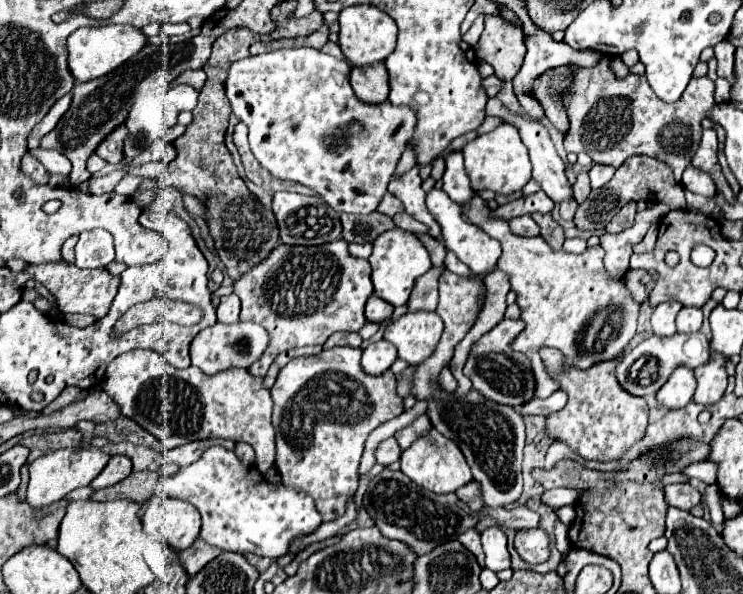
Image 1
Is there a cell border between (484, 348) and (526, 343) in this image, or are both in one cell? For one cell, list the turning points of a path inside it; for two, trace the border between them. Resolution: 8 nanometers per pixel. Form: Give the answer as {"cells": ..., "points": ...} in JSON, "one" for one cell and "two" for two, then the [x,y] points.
{"cells":"two","points":[[520,319],[525,322],[525,328],[510,342],[510,348],[514,354],[524,355],[530,361],[535,378],[534,397]]}

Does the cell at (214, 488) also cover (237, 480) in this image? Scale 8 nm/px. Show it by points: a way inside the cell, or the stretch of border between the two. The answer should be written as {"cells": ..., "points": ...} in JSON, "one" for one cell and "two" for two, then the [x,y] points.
{"cells":"one","points":[[226,482]]}

